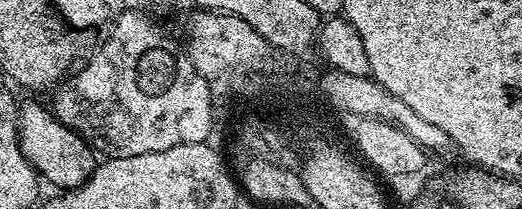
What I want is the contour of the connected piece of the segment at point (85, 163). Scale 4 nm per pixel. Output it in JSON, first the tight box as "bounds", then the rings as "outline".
{"bounds":[17,103,95,189],"outline":[[[29,103],[20,108],[17,112],[18,139],[22,151],[38,176],[49,183],[54,183],[57,189],[70,189],[81,187],[91,177],[95,168],[95,151],[85,142],[73,129],[65,127],[53,114],[48,106],[40,107],[37,103]]]}

